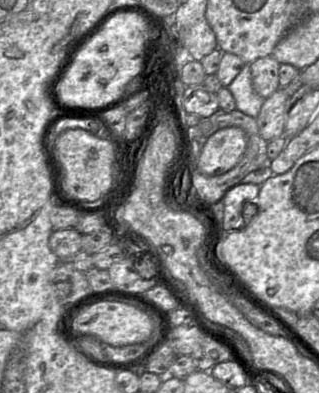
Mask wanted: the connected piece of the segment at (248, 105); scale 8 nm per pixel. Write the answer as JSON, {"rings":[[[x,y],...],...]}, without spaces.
{"rings":[[[245,64],[228,89],[235,99],[236,109],[254,118],[258,116],[265,99],[253,88],[250,64]]]}

